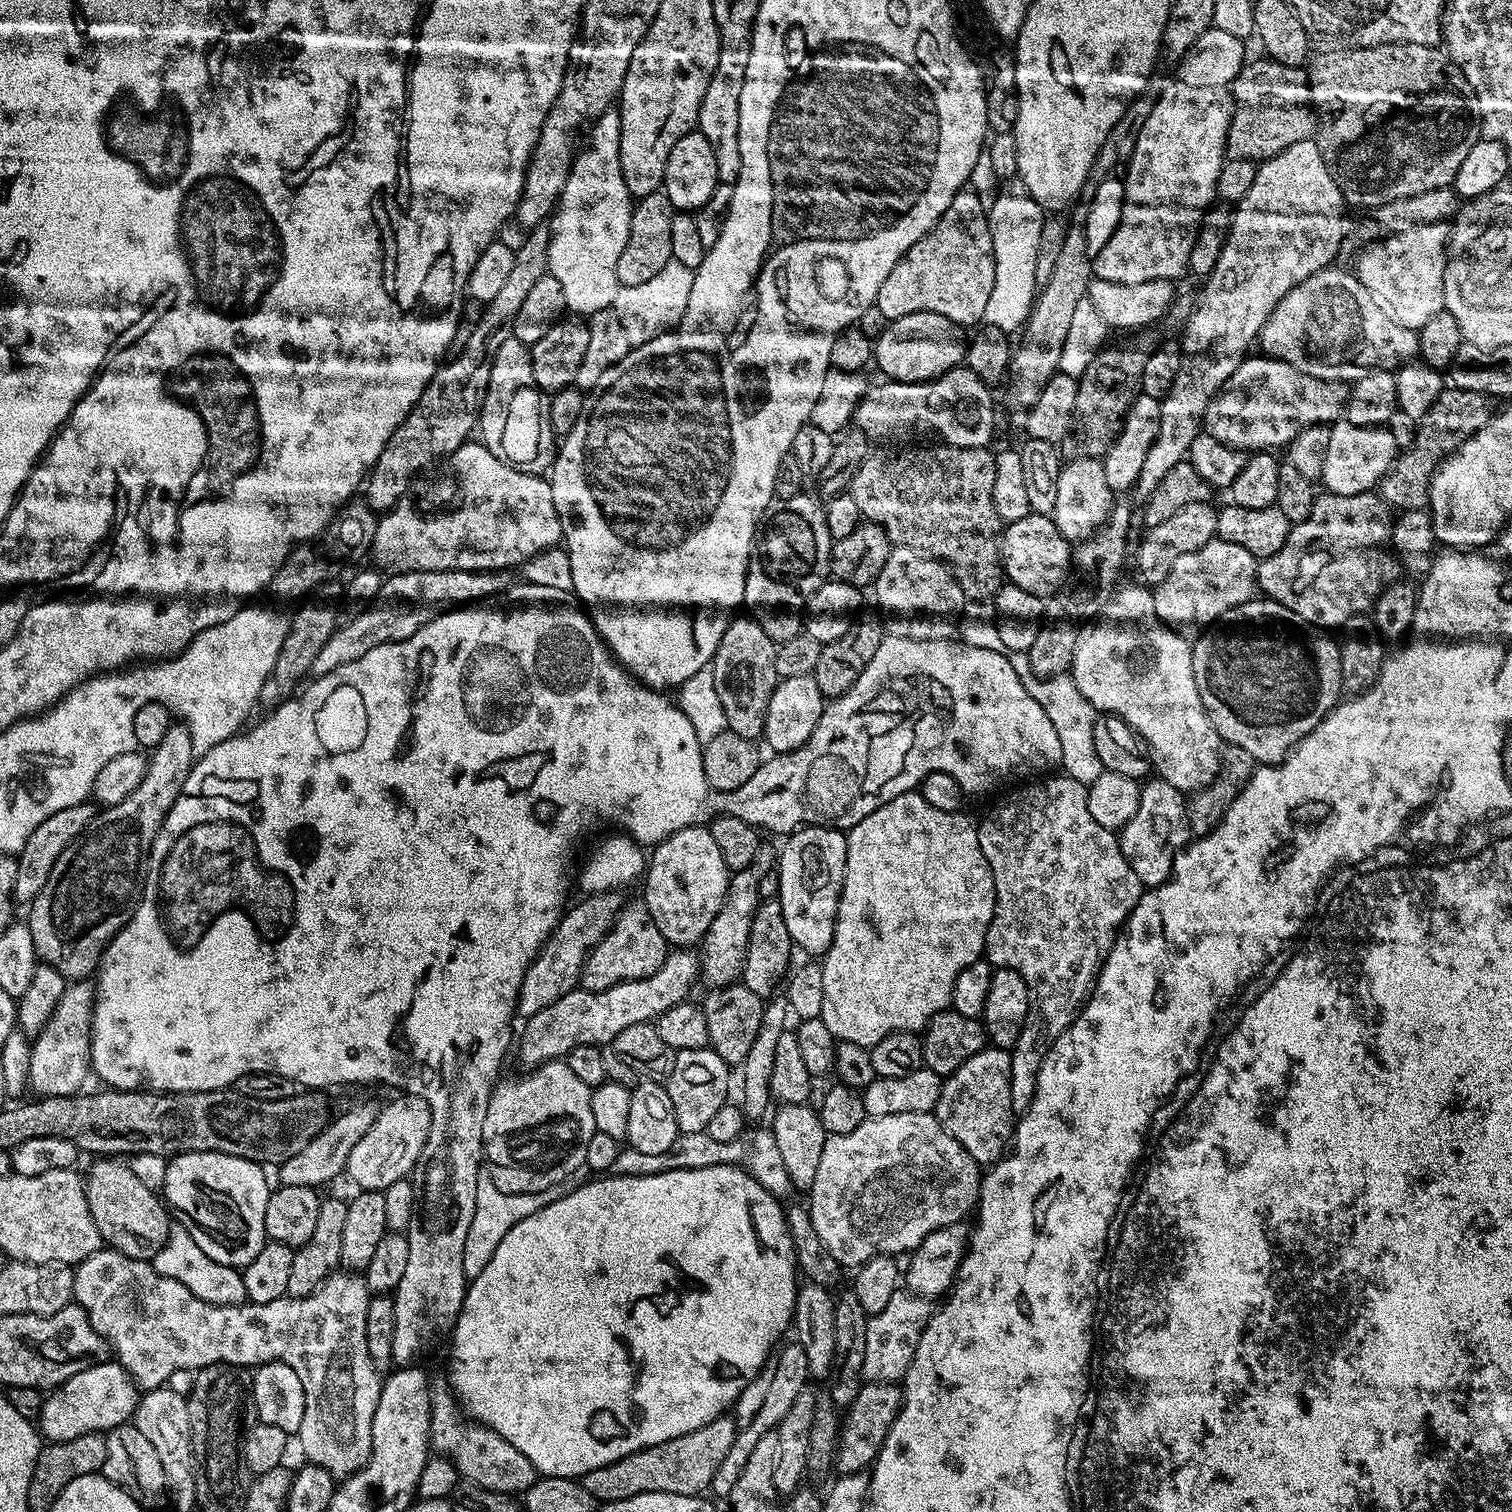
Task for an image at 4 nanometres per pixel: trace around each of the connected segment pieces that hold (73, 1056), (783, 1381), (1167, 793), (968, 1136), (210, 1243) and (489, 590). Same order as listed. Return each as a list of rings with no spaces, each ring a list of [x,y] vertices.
[[[72,982],[65,987],[56,1008],[52,1010],[52,1016],[31,1041],[27,1083],[37,1092],[37,1097],[75,1096],[83,1089],[80,1087],[84,1079],[90,1076],[90,1013],[94,994],[89,985],[88,988],[86,985],[84,982]]]
[[[789,1342],[784,1349],[779,1349],[778,1355],[780,1361],[775,1371],[774,1382],[771,1383],[771,1389],[767,1392],[767,1397],[764,1399],[762,1406],[759,1407],[758,1412],[749,1421],[752,1428],[744,1424],[737,1431],[733,1445],[726,1453],[726,1458],[723,1459],[722,1464],[714,1473],[713,1482],[710,1487],[713,1497],[731,1497],[734,1485],[738,1482],[742,1469],[746,1466],[746,1462],[750,1458],[750,1454],[753,1452],[758,1438],[762,1438],[762,1434],[773,1431],[782,1422],[782,1418],[786,1418],[786,1410],[790,1410],[790,1406],[794,1406],[798,1394],[802,1394],[809,1387],[810,1377],[808,1375],[808,1367],[806,1366],[806,1350],[802,1350],[800,1344]]]
[[[1152,779],[1147,781],[1148,785],[1145,783],[1141,787],[1140,801],[1138,808],[1134,810],[1134,816],[1118,832],[1122,854],[1126,862],[1130,862],[1130,870],[1138,874],[1141,885],[1144,886],[1163,884],[1171,875],[1172,862],[1177,852],[1190,840],[1188,819],[1184,810],[1185,797],[1180,789],[1170,786],[1170,782]]]
[[[986,1046],[962,1062],[962,1066],[958,1066],[958,1070],[940,1086],[940,1097],[934,1109],[936,1119],[981,1166],[991,1166],[1005,1155],[1014,1131],[1010,1098],[1011,1061],[1009,1049]]]
[[[183,1152],[181,1156],[168,1160],[162,1196],[174,1213],[175,1223],[181,1224],[190,1238],[198,1242],[206,1258],[214,1258],[214,1262],[222,1262],[222,1266],[243,1270],[247,1264],[254,1262],[254,1258],[258,1258],[258,1252],[266,1243],[266,1202],[270,1183],[263,1171],[267,1172],[257,1161],[225,1152]]]
[[[426,570],[425,572],[396,572],[383,581],[380,593],[349,624],[341,623],[336,633],[318,650],[311,667],[313,677],[325,676],[346,662],[362,658],[374,646],[405,640],[411,626],[427,624],[440,615],[442,606],[468,606],[480,602],[483,596],[497,595],[493,572],[463,572],[462,570]]]

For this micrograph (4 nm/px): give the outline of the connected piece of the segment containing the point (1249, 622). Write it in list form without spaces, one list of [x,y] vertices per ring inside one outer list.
[[[1253,598],[1230,609],[1200,641],[1192,644],[1194,682],[1214,730],[1225,745],[1246,750],[1260,764],[1279,764],[1342,699],[1340,644],[1286,606]]]

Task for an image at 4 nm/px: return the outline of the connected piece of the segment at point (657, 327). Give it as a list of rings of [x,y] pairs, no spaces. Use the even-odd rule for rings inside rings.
[[[673,259],[666,262],[666,266],[662,266],[662,270],[654,274],[654,278],[642,282],[642,286],[617,287],[612,307],[618,314],[618,322],[622,322],[622,330],[632,348],[642,346],[656,336],[661,336],[663,332],[675,329],[690,302],[690,286],[694,286],[693,269]]]

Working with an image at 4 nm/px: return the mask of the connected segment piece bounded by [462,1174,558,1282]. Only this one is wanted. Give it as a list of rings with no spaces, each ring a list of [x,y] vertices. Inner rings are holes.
[[[481,1174],[476,1183],[476,1209],[474,1210],[474,1222],[470,1222],[470,1234],[466,1234],[466,1247],[462,1250],[462,1270],[465,1281],[472,1281],[486,1270],[486,1262],[494,1258],[494,1250],[498,1250],[498,1242],[506,1238],[506,1233],[522,1218],[528,1218],[542,1206],[551,1204],[558,1195],[556,1188],[547,1188],[544,1192],[523,1192],[522,1194],[510,1194],[498,1190],[494,1186],[491,1175]]]

